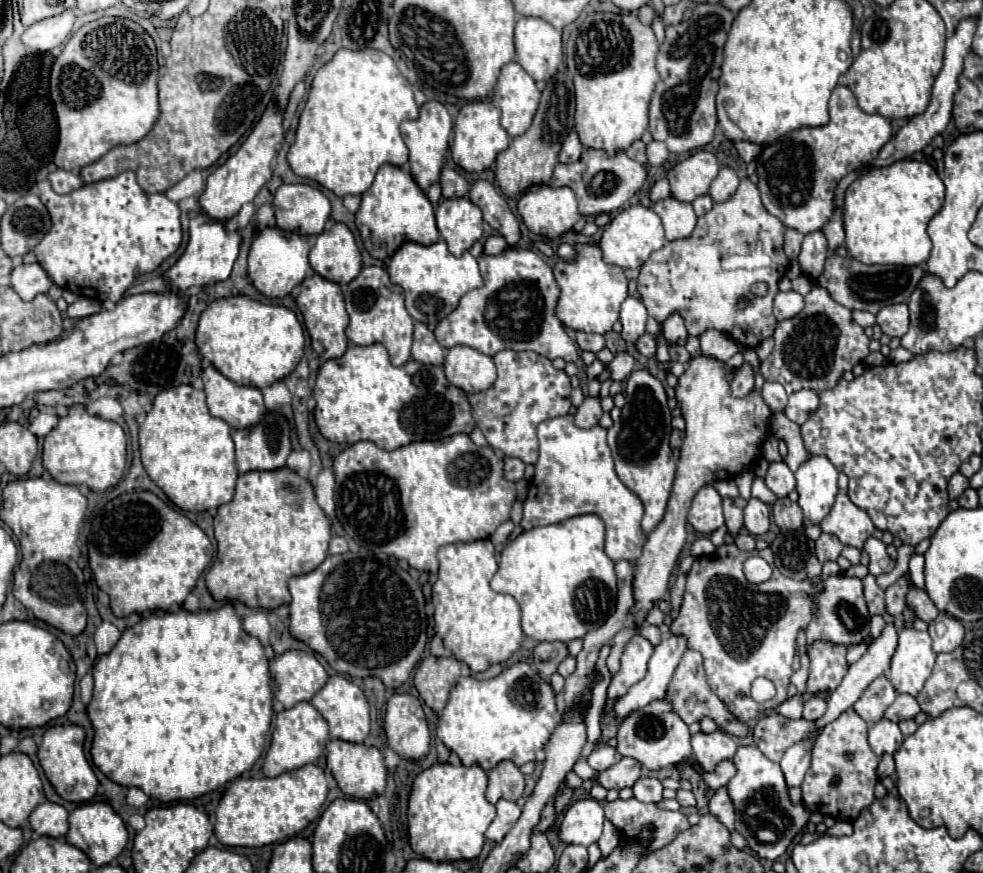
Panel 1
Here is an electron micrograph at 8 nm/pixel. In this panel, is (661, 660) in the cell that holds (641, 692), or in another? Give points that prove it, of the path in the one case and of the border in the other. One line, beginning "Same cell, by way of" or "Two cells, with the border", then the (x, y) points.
Same cell, by way of (647, 691)

